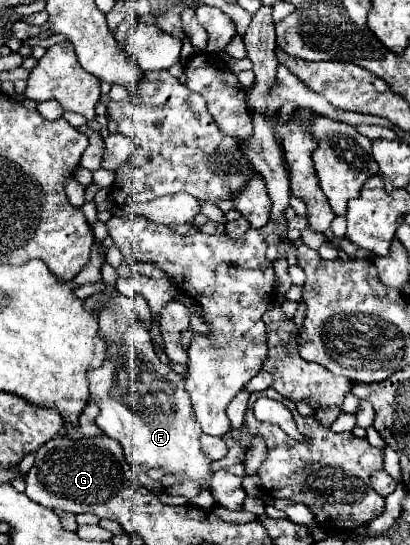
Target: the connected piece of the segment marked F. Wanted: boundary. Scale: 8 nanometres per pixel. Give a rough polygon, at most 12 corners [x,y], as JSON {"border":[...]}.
{"border":[[98,292],[96,426],[126,460],[210,486],[184,376],[134,302]]}

